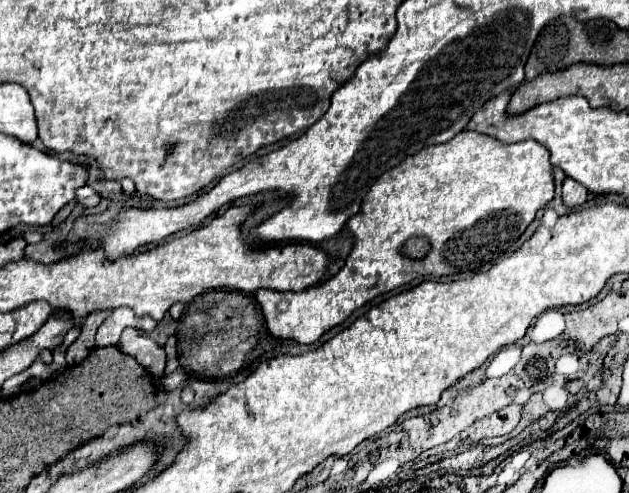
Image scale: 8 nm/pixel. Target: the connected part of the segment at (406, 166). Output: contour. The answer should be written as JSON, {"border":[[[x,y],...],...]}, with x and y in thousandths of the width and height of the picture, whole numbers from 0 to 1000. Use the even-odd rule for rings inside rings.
{"border":[[[734,266],[712,290],[677,298],[668,310],[645,318],[639,331],[607,351],[607,359],[582,391],[576,428],[550,452],[550,460],[563,473],[566,485],[563,505],[550,525],[550,538],[512,578],[493,582],[483,594],[477,594],[483,623],[477,639],[480,647],[474,651],[474,663],[467,655],[461,659],[477,680],[452,688],[480,692],[474,700],[493,700],[506,692],[512,675],[553,647],[563,627],[576,623],[579,615],[591,611],[607,594],[655,574],[655,554],[703,562],[722,554],[763,550],[763,542],[773,546],[785,538],[798,521],[798,513],[808,509],[814,493],[836,469],[836,460],[849,448],[852,432],[881,404],[878,331],[874,306],[868,302],[868,294],[859,294],[849,282],[808,294],[776,274],[763,274],[757,266]],[[655,477],[677,477],[687,489],[687,509],[680,513],[680,521],[658,529],[636,517],[639,493]]]}

